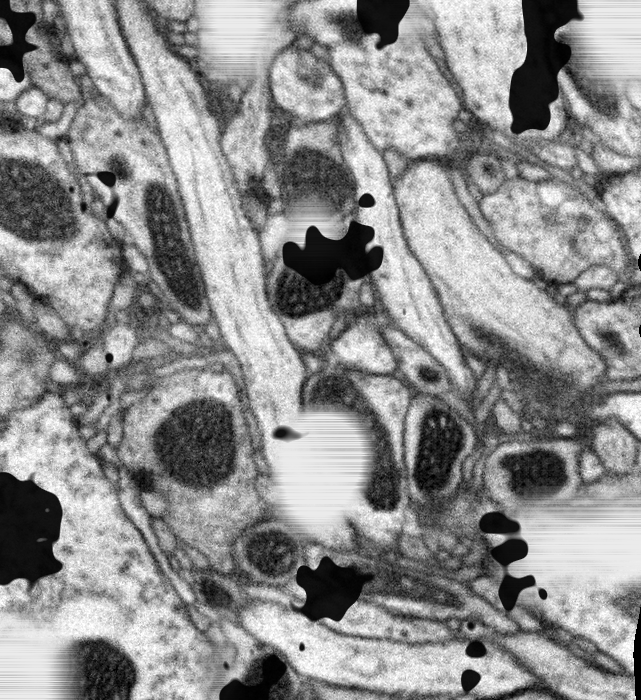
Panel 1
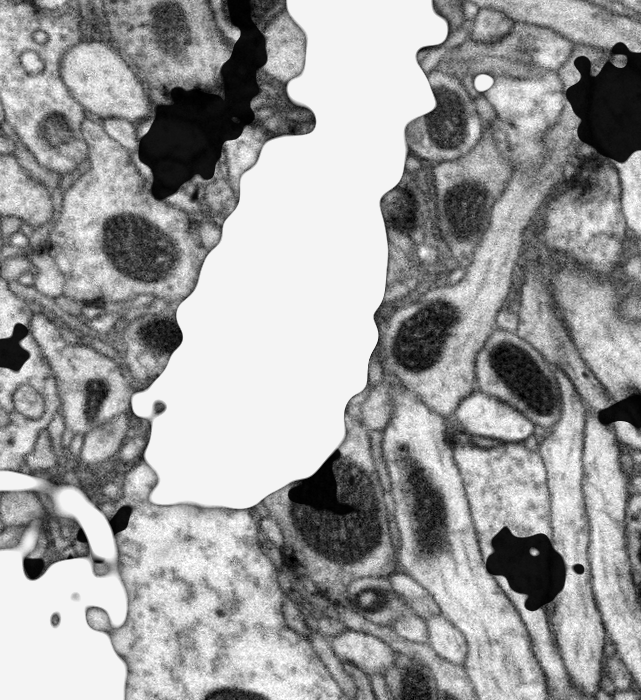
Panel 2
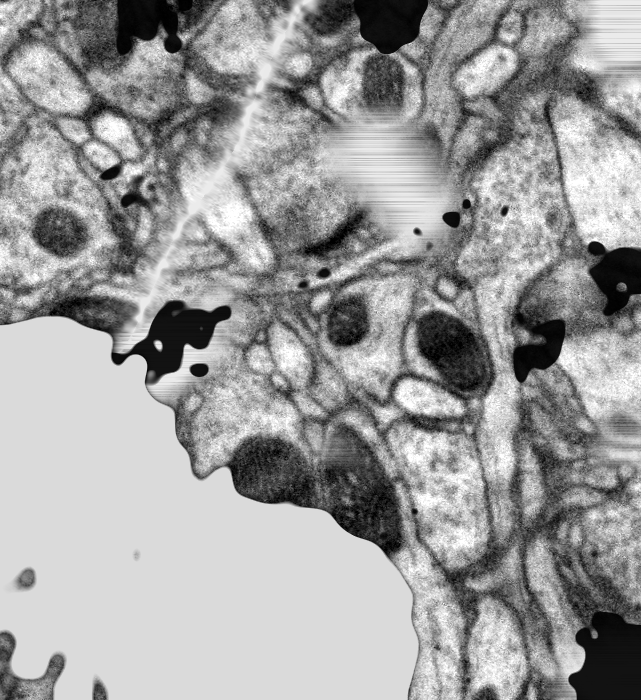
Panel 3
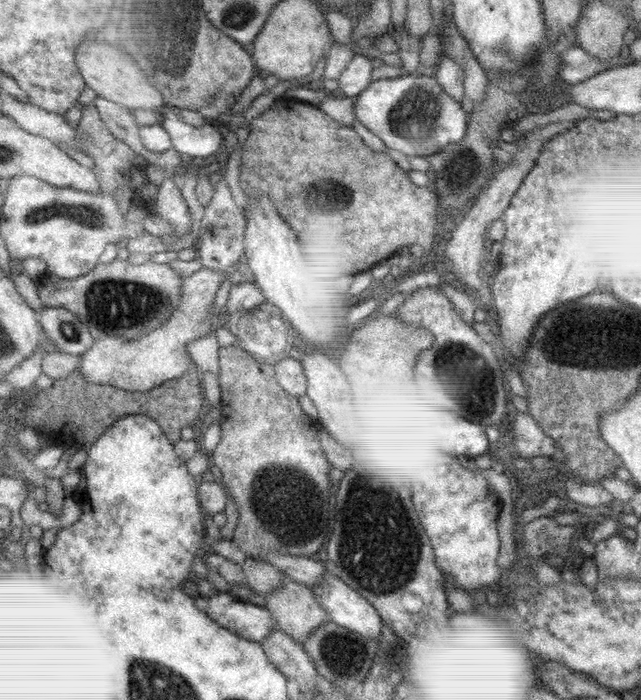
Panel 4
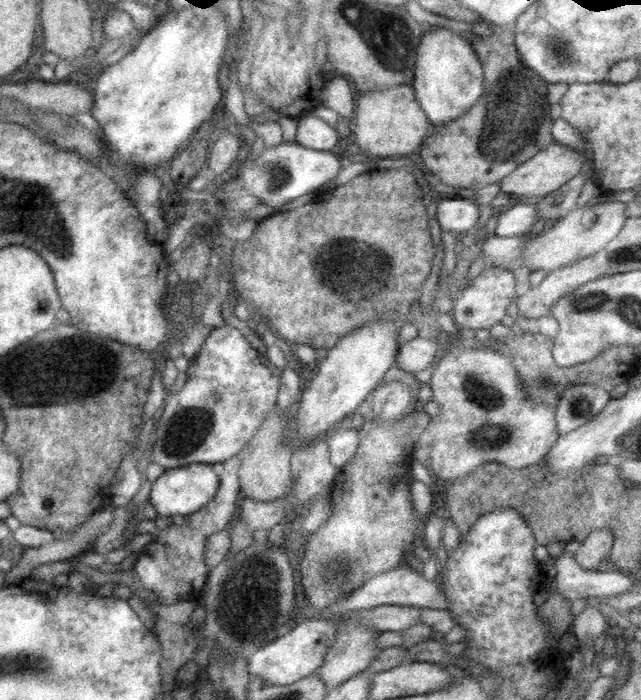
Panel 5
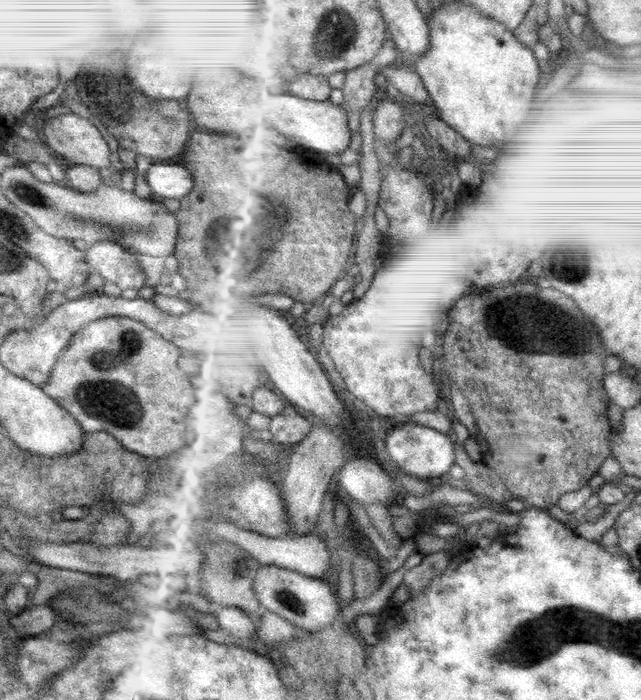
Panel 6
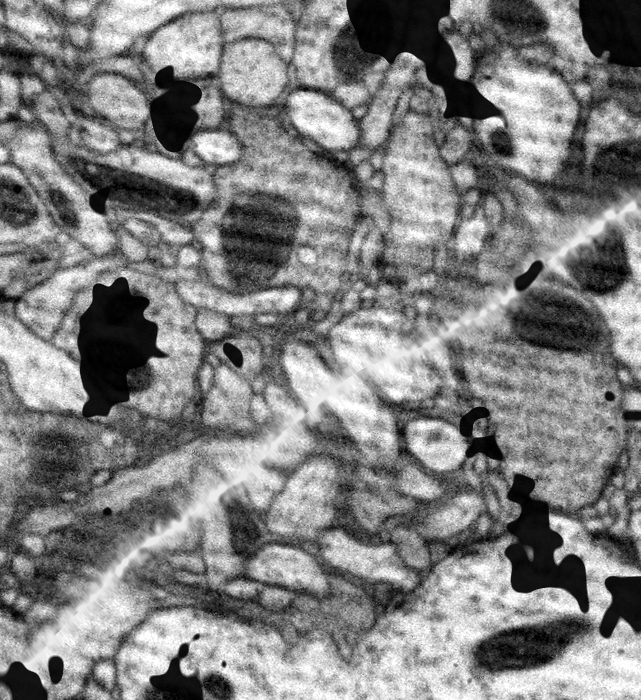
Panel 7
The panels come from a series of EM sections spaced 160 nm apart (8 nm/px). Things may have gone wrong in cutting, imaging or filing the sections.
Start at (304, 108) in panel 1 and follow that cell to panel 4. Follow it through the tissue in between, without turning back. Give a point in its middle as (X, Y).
(413, 115)

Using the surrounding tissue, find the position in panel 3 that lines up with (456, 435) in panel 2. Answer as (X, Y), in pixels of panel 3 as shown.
(389, 410)

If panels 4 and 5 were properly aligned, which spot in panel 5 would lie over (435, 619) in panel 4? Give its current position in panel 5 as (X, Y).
(189, 669)

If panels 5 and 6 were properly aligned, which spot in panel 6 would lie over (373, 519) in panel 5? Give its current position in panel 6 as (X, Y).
(227, 464)

